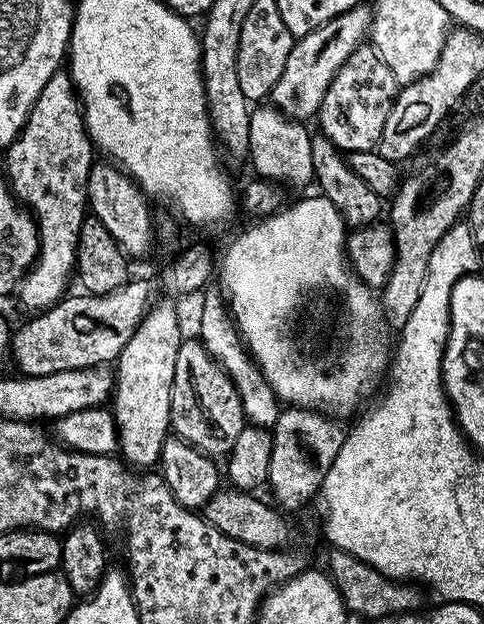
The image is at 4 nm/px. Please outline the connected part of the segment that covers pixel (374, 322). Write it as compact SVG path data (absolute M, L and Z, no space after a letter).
M320 194L309 196L306 200L297 200L290 208L289 205L282 207L280 212L274 212L273 215L258 219L250 224L253 225L246 232L239 233L230 242L225 257L222 260L220 257L219 260L219 276L221 272L219 288L227 301L234 325L245 347L248 348L250 356L253 357L254 362L267 378L267 382L278 401L289 406L312 408L334 418L346 418L345 416L351 415L377 387L379 387L378 389L382 387L383 377L391 367L391 336L389 340L388 328L390 325L381 322L381 320L383 321L381 308L374 289L354 273L353 265L349 263L345 250L347 225L342 220L339 210L335 210L335 206L331 206L331 202Z

